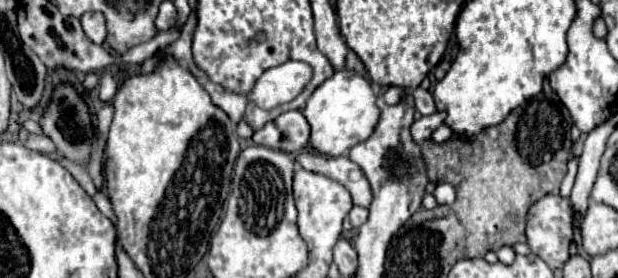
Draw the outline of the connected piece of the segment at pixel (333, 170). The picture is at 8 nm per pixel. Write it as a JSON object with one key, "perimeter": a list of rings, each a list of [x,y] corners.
{"perimeter":[[[302,152],[296,156],[296,162],[310,172],[318,172],[324,174],[336,182],[340,182],[350,194],[354,204],[368,208],[372,204],[372,190],[370,190],[370,182],[364,176],[364,172],[360,170],[360,166],[356,166],[352,160],[348,160],[346,156],[326,156],[320,152]]]}

